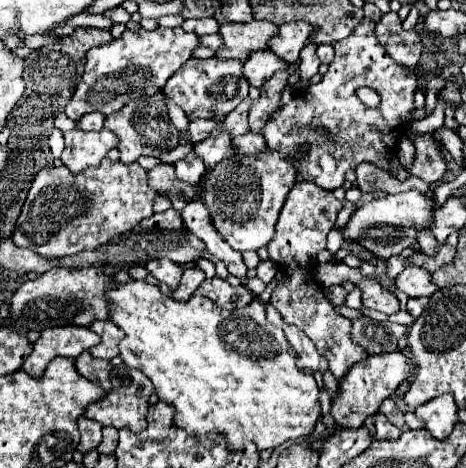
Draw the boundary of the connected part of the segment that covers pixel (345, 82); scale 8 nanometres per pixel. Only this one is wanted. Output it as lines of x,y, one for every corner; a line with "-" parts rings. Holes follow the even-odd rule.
363,19
353,29
353,33
347,39
335,41
333,43
333,49
335,49
335,59
329,65
329,71
325,73
323,81
319,85
309,85
309,89
305,89
303,93
295,95
289,105
281,107
277,113
271,115
263,129
263,136
267,145
271,149
279,149
281,153
293,153
295,149
299,149
304,143
309,143
311,145
311,153
307,153
307,161
299,161
297,163
299,165
299,177
303,177
307,181
315,181
319,187
333,191
333,189
337,189
337,187
343,185
347,169
355,169
359,163
365,163
365,161
377,165
381,171
389,173
389,175
393,175
393,167
389,163
395,157
395,153
391,153
391,151
407,135
409,141
415,145
415,161
413,161
411,167
407,167
409,175
421,177
427,183
441,181
441,177
447,171
447,165
445,165
443,155
441,155
441,149
439,149
441,143
433,137
433,133
407,133
411,129
411,123
413,123
411,113
415,111
413,93
415,93
415,87
417,87
417,75
415,75
413,69
407,69
407,67
395,63
385,53
383,45
379,45
379,41
375,37
375,21
-
361,87
371,87
371,89
377,91
377,95
381,97
379,107
369,109
369,107
365,107
359,101
357,89
361,89
-
319,127
325,129
325,133
319,135
315,131

